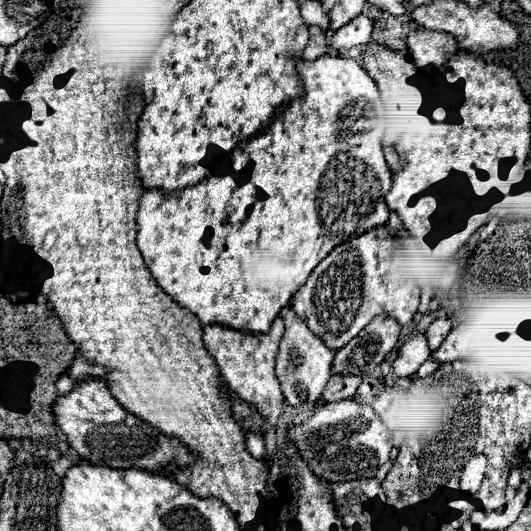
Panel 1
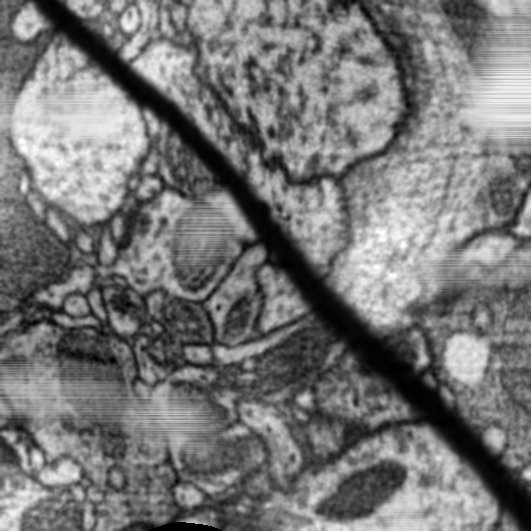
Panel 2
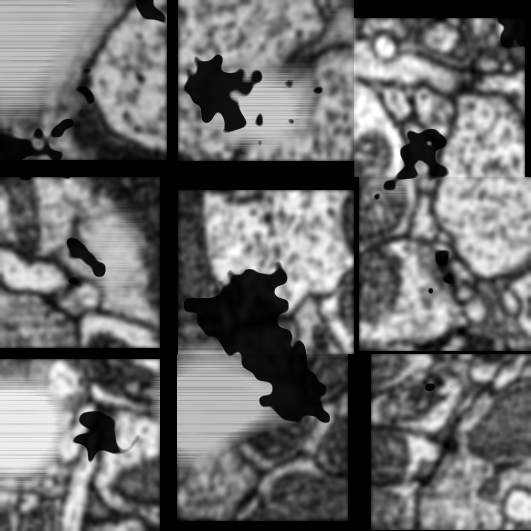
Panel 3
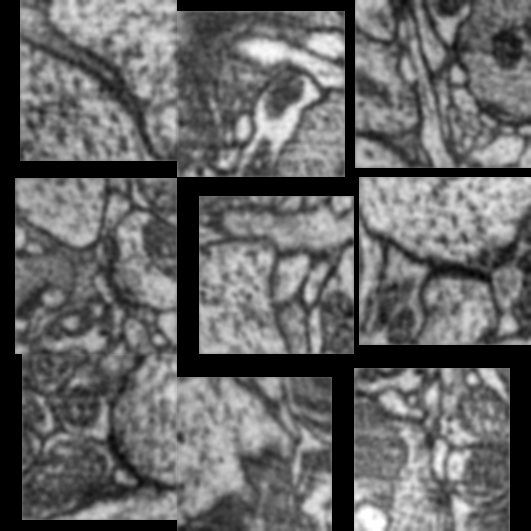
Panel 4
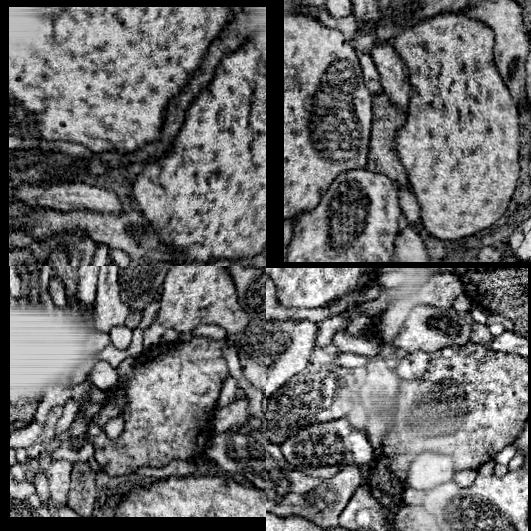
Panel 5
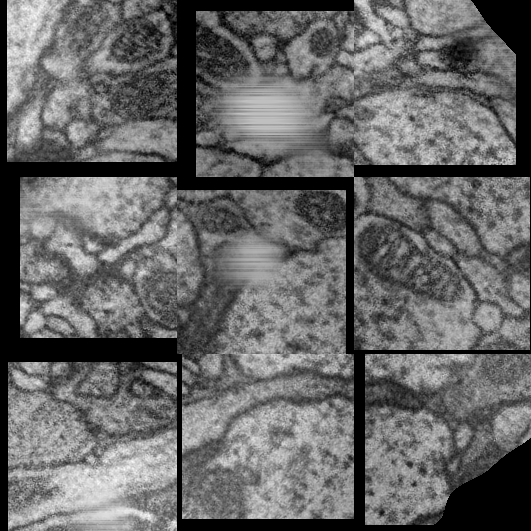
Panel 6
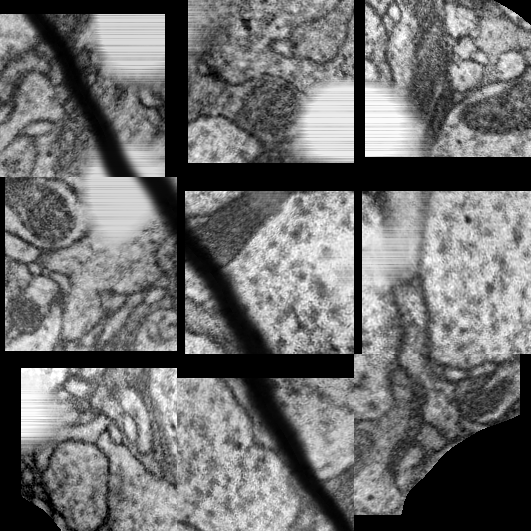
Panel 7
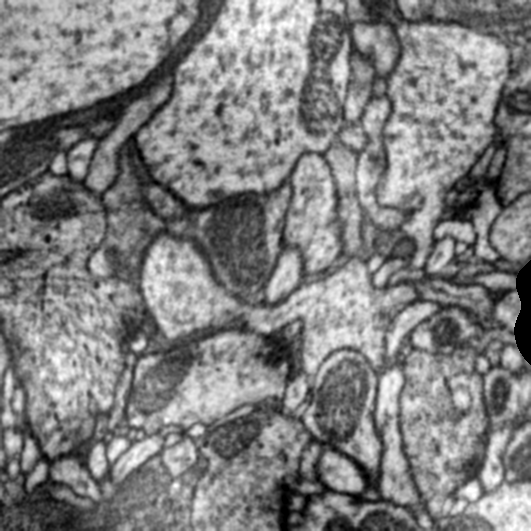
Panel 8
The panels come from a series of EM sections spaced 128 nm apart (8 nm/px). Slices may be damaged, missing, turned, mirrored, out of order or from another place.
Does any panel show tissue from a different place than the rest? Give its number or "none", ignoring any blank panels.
none

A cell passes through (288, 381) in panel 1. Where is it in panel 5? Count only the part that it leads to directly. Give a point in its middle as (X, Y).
(264, 283)

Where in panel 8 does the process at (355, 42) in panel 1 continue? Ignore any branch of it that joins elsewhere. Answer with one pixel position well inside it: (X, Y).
(330, 2)

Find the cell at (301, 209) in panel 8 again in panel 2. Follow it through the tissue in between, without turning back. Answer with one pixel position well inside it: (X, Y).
(174, 248)

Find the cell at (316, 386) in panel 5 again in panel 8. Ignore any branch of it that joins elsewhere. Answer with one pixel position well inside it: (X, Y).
(235, 505)

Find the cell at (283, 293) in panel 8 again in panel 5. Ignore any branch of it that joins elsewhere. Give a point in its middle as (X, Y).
(270, 351)

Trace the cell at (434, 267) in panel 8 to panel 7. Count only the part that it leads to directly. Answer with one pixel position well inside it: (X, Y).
(132, 403)

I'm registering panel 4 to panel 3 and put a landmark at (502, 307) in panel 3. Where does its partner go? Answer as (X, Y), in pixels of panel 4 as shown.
(69, 279)

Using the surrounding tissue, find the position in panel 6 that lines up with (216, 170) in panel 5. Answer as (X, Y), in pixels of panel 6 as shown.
(289, 345)

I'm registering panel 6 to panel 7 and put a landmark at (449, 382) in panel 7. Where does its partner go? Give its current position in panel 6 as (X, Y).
(461, 437)

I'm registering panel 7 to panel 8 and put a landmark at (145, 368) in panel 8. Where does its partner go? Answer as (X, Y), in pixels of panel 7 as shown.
(142, 119)

